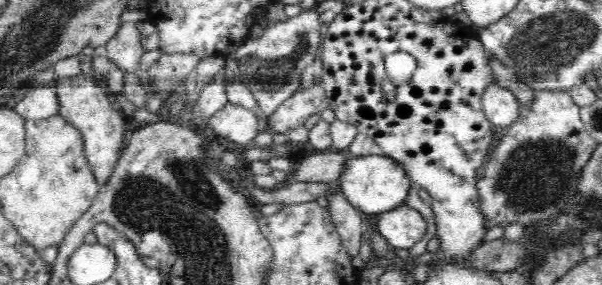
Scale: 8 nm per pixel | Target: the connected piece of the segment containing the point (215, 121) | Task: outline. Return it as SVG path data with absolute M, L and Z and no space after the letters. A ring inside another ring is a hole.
M230 102L215 111L207 123L213 135L227 137L235 143L246 145L246 148L255 146L254 138L263 127L262 121L251 110Z

